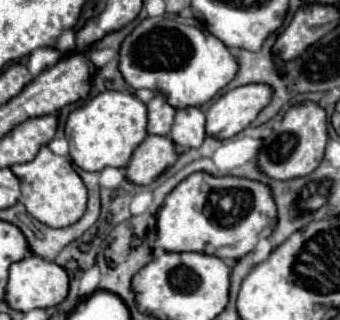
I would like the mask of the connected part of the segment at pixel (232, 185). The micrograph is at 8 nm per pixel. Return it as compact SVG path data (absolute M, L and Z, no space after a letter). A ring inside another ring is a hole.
M195 172L189 178L185 178L181 184L177 184L161 204L157 212L157 240L155 246L167 250L167 252L201 252L211 254L221 260L239 260L245 254L249 254L259 240L267 238L273 232L273 226L277 224L277 208L273 206L273 198L269 198L269 186L263 182L247 180L247 178L215 178L205 172ZM223 196L233 198L233 214L221 210L219 202Z

